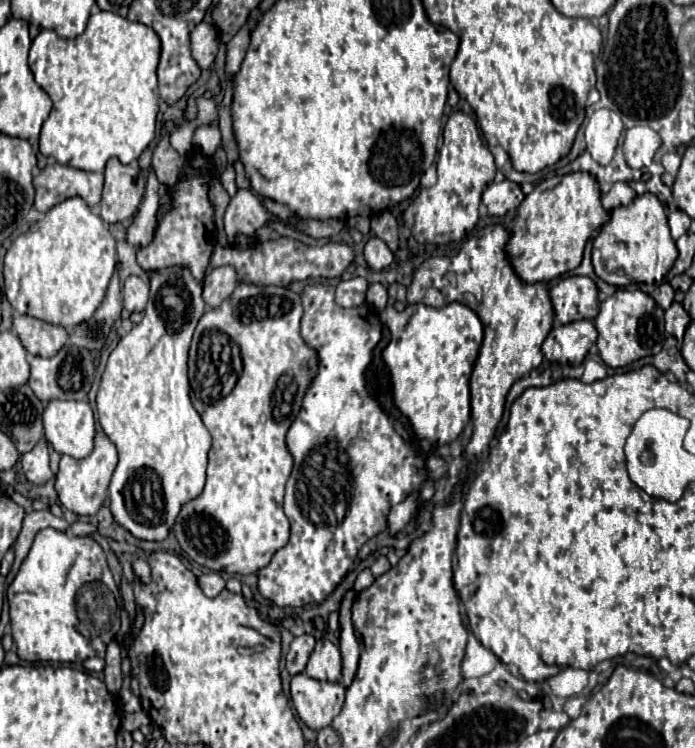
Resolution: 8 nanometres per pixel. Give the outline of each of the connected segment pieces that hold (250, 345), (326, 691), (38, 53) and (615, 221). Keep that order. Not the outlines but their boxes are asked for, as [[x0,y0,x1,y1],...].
[[176,284,316,574],[290,672,346,730],[28,12,160,172],[592,194,678,286]]

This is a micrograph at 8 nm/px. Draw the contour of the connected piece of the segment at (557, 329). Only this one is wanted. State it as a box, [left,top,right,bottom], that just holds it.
[542,320,598,366]

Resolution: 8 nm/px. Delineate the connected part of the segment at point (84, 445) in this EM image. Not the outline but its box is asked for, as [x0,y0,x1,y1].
[44,400,94,458]

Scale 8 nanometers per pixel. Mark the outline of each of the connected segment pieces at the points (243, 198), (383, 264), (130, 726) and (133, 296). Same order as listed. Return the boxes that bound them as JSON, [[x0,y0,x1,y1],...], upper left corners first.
[[224,190,274,240],[364,238,394,270],[121,711,151,732],[122,276,150,312]]

